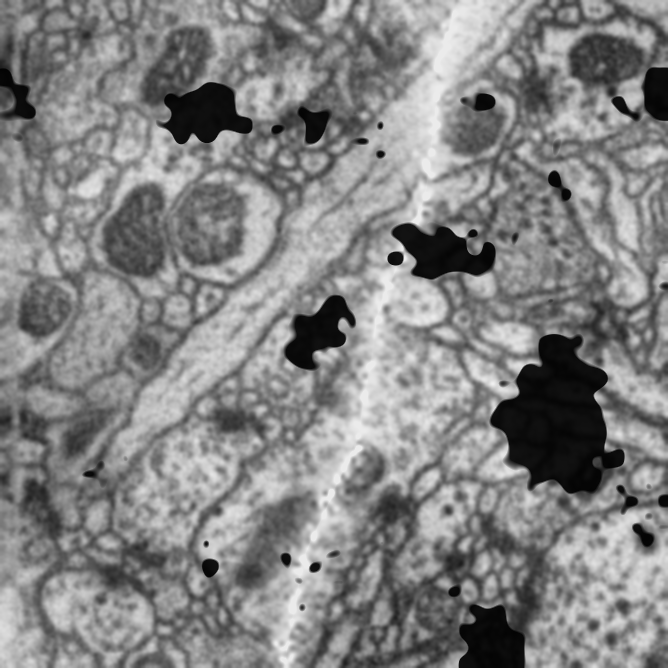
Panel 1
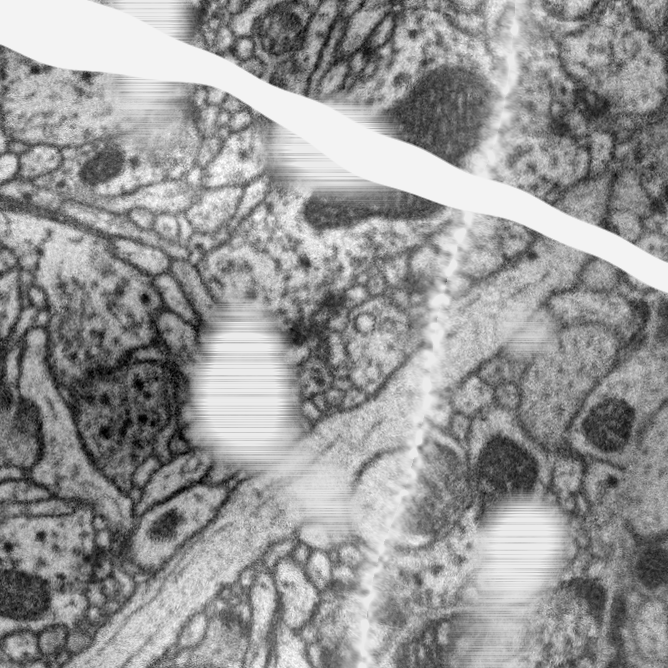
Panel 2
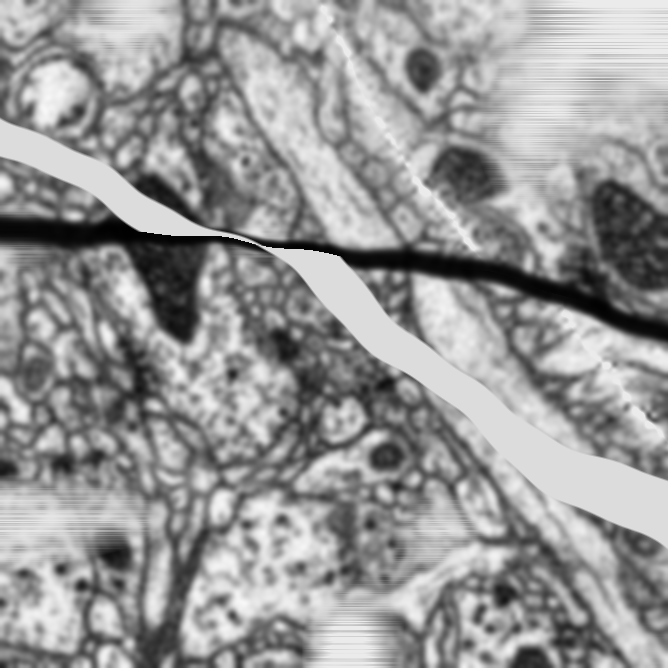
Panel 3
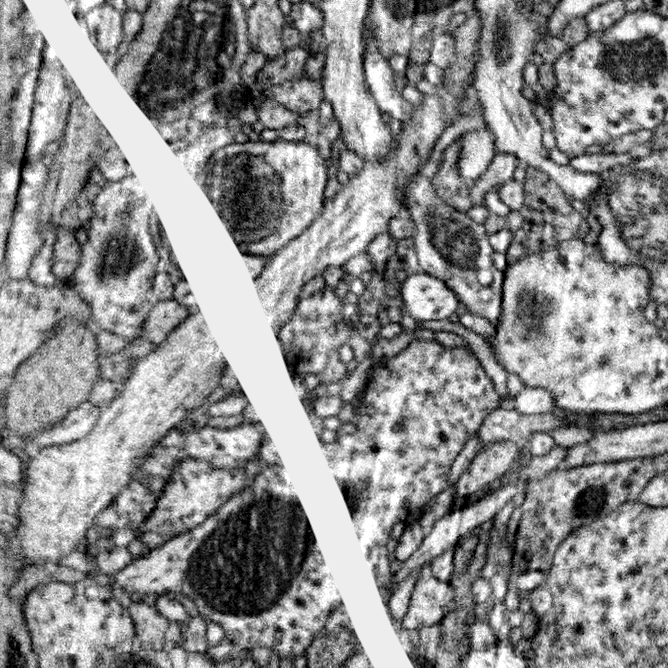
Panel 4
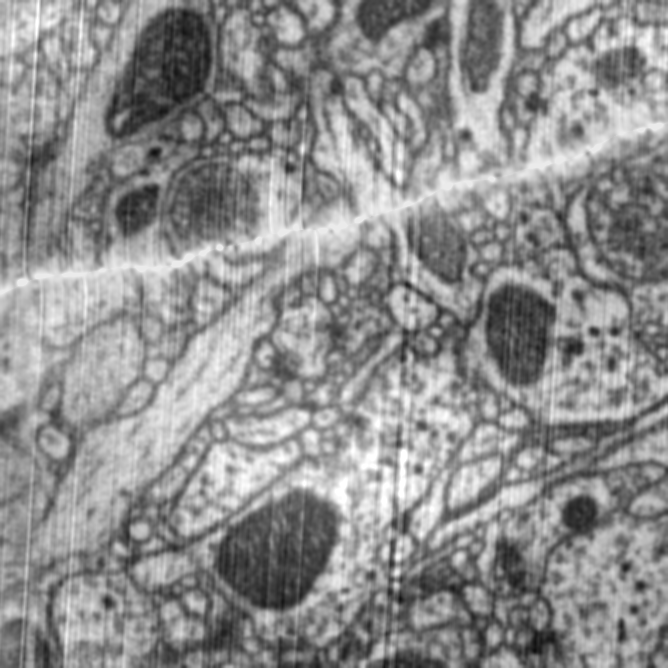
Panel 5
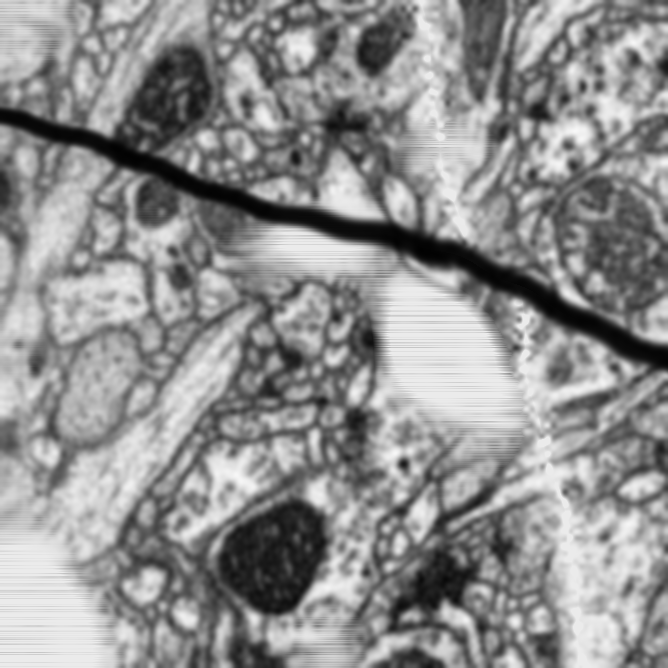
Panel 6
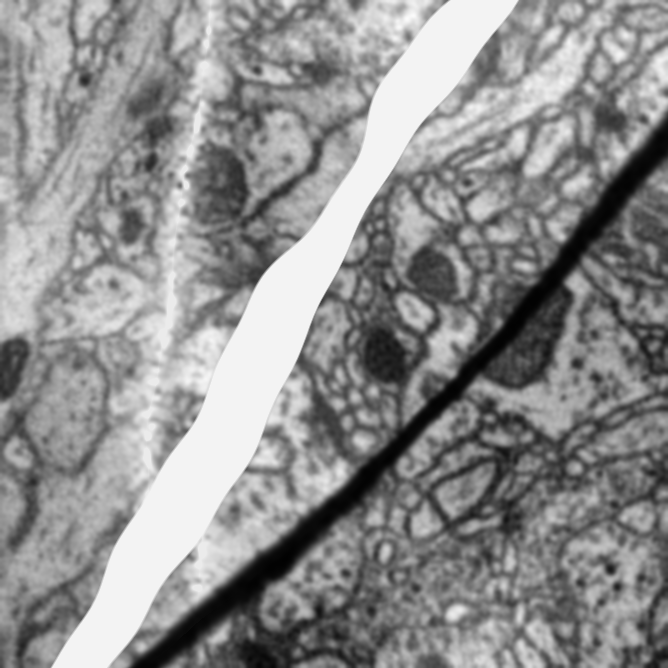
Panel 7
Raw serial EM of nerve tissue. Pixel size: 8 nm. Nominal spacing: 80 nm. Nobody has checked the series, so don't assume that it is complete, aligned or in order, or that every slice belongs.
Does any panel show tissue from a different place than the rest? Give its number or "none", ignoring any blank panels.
none

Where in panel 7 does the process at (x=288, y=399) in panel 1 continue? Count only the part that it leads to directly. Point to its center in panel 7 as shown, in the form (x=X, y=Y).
(x=329, y=323)

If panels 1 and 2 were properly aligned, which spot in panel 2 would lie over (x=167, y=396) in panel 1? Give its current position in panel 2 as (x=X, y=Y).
(x=502, y=309)

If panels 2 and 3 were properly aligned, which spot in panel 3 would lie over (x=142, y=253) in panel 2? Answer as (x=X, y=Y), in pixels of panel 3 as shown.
(x=220, y=520)

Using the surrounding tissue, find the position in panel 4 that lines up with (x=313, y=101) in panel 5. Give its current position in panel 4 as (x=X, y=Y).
(x=338, y=90)

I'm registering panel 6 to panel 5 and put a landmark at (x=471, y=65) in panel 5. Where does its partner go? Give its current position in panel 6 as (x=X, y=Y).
(x=470, y=74)

